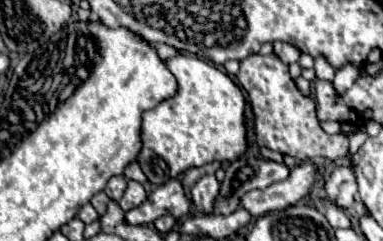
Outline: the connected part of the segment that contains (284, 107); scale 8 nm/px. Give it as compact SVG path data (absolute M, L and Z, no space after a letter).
M255 53L243 59L237 81L247 93L255 119L255 143L259 147L279 151L281 155L291 155L297 161L315 159L315 155L327 159L343 159L347 155L349 139L345 135L327 135L321 129L315 117L315 101L301 93L289 75L289 67L275 53Z

